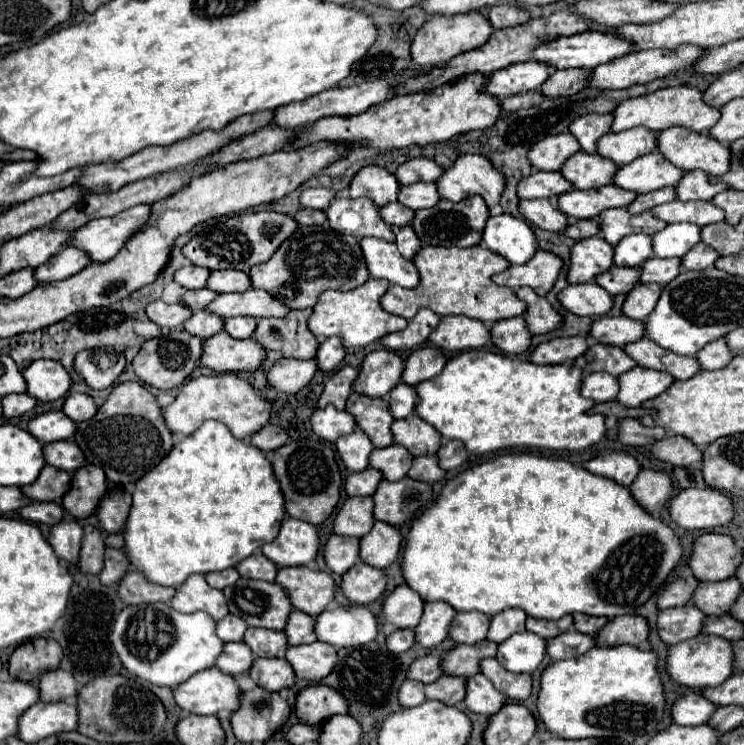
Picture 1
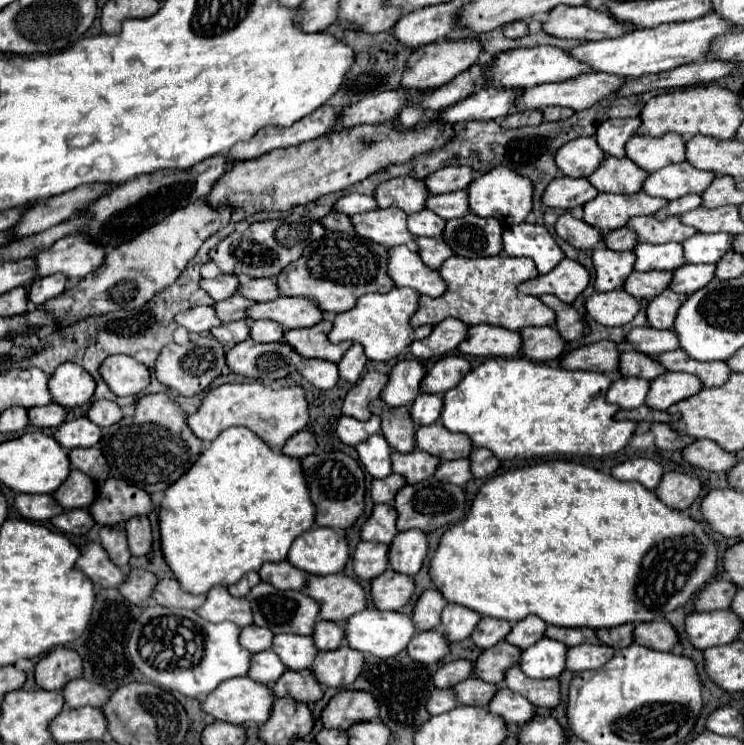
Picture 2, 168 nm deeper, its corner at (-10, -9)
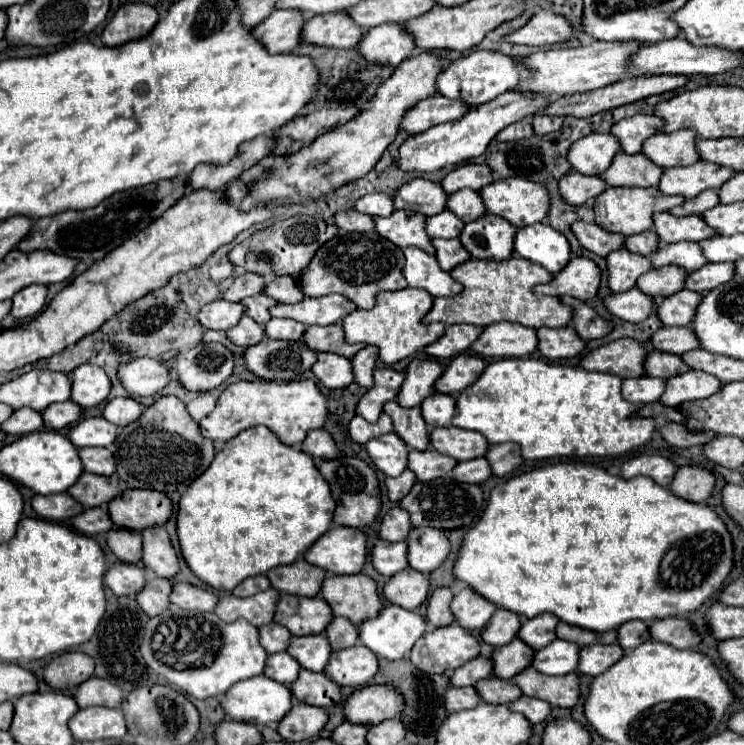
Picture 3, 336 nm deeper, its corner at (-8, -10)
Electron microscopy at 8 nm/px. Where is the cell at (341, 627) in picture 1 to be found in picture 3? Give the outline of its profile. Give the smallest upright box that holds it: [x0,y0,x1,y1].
[359,606,427,660]

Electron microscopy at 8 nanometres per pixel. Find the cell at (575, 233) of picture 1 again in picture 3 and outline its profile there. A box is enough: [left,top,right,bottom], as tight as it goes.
[625,230,661,256]

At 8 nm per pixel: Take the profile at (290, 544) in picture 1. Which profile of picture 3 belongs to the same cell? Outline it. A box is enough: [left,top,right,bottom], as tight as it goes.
[305,526,367,574]

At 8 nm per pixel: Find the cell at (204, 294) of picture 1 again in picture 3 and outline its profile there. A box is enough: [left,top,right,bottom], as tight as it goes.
[243,294,277,324]

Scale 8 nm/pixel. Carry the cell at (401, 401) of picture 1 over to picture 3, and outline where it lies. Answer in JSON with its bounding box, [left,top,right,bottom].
[421,392,457,428]

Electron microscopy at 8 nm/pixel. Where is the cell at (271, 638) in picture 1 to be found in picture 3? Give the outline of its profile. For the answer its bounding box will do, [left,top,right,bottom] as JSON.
[287,634,333,672]

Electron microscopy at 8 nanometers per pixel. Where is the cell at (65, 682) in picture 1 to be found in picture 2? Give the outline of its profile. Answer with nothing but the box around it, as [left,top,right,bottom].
[63,679,109,709]

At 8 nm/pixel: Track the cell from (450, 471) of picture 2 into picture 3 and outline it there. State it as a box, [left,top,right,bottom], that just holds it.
[453,458,491,484]

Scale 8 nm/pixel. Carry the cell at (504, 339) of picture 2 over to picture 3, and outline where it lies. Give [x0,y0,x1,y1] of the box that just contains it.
[473,322,537,358]

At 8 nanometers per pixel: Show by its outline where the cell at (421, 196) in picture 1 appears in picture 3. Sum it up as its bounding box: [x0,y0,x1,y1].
[447,190,487,222]

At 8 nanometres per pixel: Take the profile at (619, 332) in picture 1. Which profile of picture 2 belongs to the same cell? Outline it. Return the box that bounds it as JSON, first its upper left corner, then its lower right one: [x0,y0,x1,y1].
[625,327,679,355]

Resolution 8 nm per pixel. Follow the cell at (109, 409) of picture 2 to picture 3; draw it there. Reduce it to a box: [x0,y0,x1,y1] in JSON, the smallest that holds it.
[103,398,145,426]

